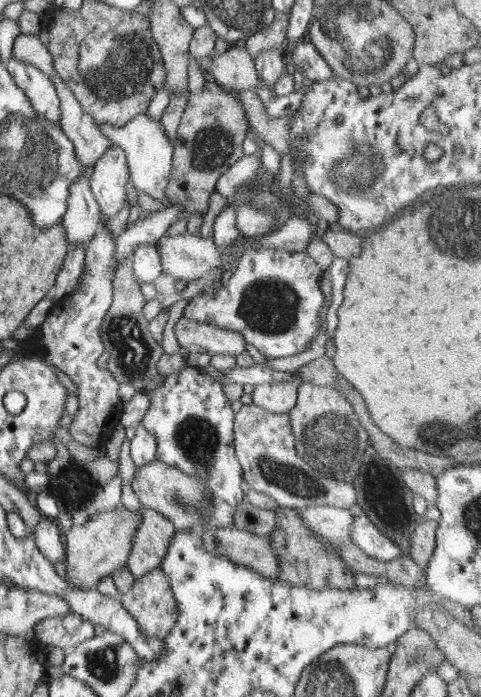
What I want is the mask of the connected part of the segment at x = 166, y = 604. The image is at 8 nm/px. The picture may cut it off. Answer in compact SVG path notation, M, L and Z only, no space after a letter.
M160 566L147 572L144 576L137 577L130 590L121 593L118 599L122 606L134 616L134 620L138 622L140 633L144 633L148 638L168 636L174 623L176 623L176 619L178 619L178 602L174 598L172 588L170 588L170 580Z

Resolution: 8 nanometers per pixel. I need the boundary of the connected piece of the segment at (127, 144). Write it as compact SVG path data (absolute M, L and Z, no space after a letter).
M144 113L135 116L121 127L113 127L111 124L98 124L98 127L125 153L130 172L129 180L133 182L134 188L154 200L162 200L164 190L168 186L168 178L174 169L174 146L168 140L160 120L156 121Z

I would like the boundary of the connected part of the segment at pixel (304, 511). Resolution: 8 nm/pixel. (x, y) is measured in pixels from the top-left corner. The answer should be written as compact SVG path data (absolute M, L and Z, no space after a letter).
M314 505L298 507L297 510L302 522L312 530L313 534L330 541L352 543L350 531L352 531L354 516L348 509Z

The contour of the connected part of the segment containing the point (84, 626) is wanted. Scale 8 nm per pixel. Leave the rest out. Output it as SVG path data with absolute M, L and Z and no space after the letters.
M72 611L61 617L43 618L32 634L35 634L40 642L62 648L64 654L68 654L81 642L92 639L94 628L92 622Z

